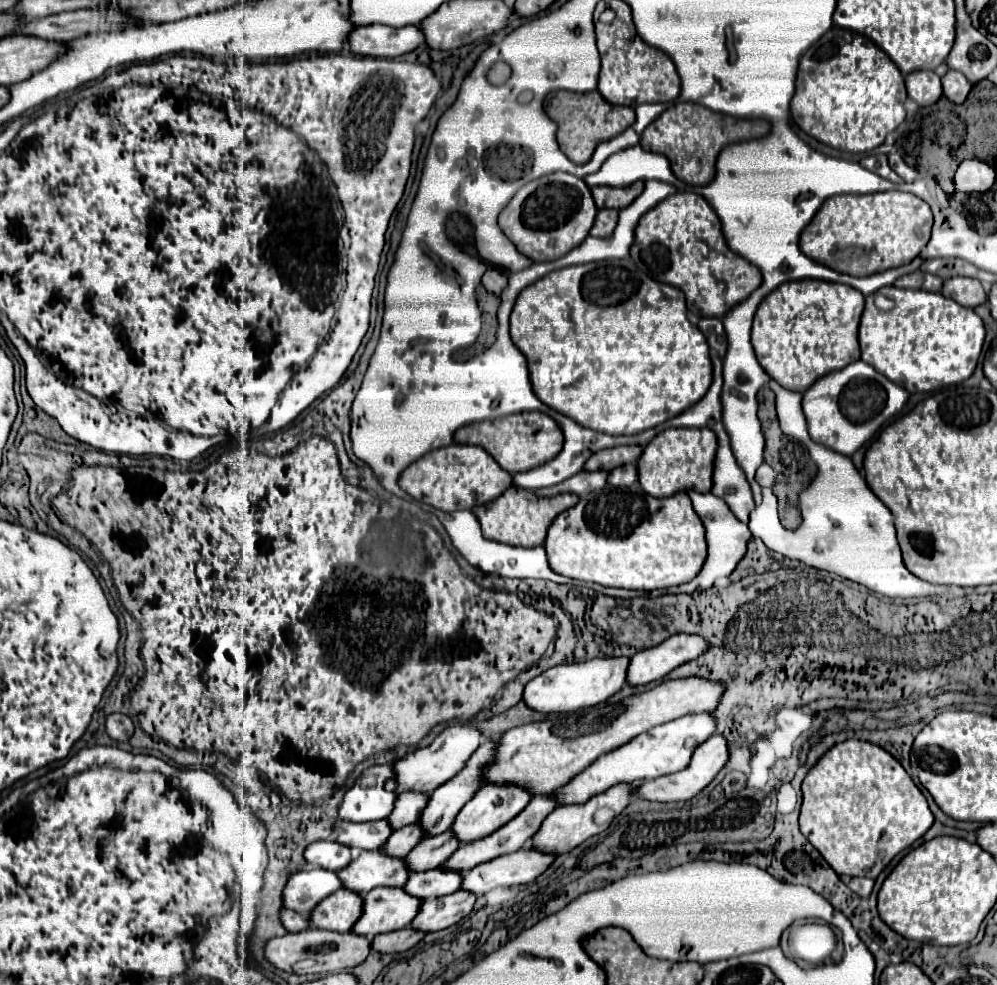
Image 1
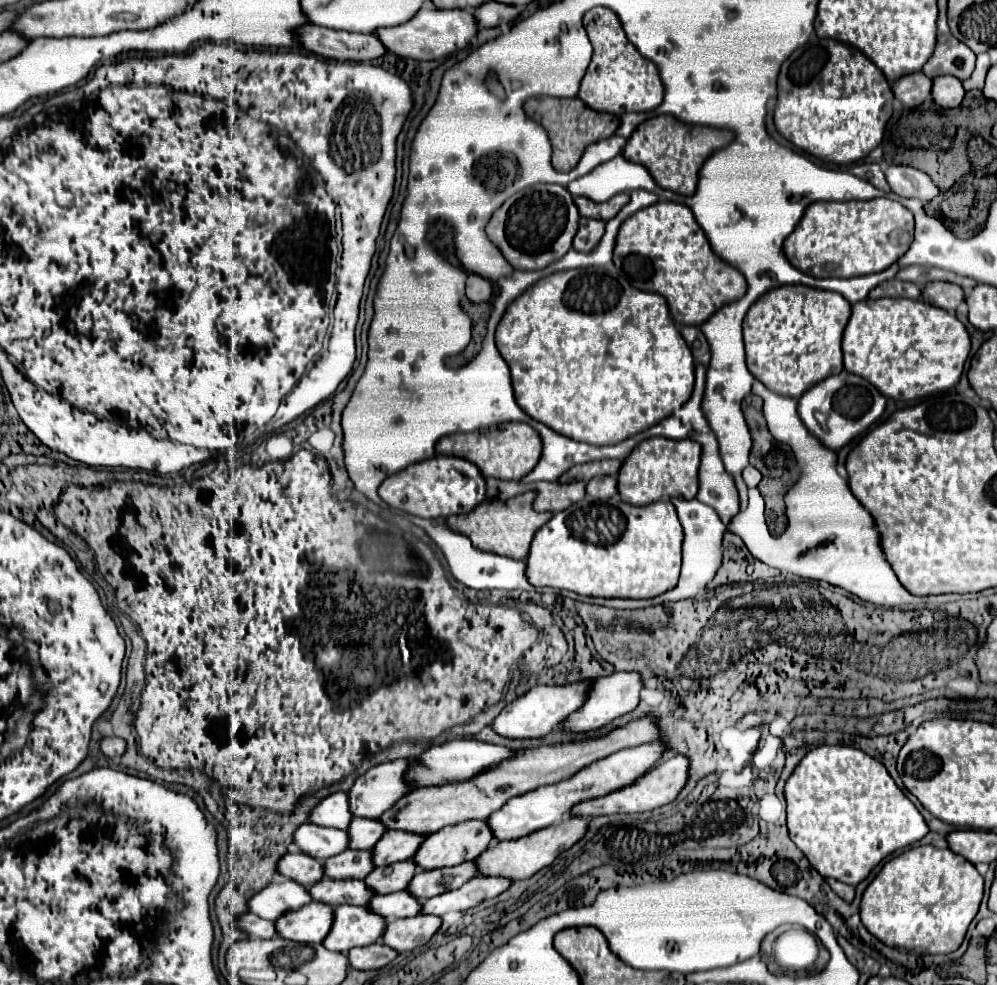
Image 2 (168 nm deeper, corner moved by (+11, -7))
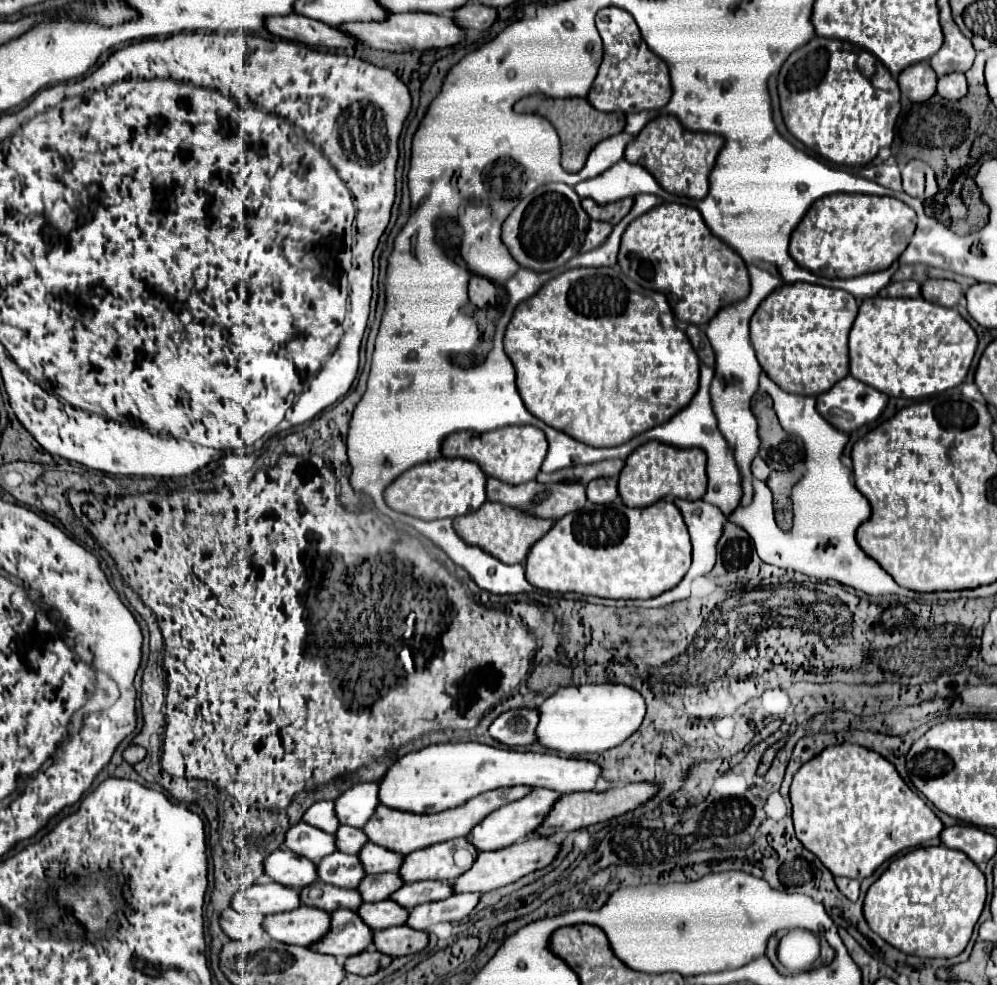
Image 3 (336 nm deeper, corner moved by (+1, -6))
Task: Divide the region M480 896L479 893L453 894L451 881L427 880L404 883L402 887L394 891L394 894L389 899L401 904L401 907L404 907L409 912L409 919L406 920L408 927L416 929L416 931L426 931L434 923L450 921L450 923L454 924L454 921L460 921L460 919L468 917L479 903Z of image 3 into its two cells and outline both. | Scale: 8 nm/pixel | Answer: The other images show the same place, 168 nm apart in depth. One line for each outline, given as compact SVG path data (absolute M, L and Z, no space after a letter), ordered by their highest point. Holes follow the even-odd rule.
M427 880L414 883L404 883L402 887L394 891L394 894L389 898L395 903L401 904L406 911L411 911L412 908L424 903L440 901L451 897L453 894L452 882L443 880Z
M479 893L452 894L440 901L418 905L409 911L406 925L416 931L426 931L434 923L450 921L454 924L454 921L460 921L471 914L479 903L480 896Z

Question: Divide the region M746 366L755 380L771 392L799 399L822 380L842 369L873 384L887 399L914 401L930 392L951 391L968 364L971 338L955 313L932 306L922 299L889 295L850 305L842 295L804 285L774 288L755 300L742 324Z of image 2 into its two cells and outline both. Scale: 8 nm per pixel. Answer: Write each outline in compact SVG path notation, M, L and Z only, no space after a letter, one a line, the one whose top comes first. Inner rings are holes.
M784 285L762 294L742 324L750 374L771 392L799 399L809 388L844 369L841 342L850 315L848 300L830 290Z
M889 295L851 305L850 321L844 329L841 348L844 369L873 384L887 399L914 401L930 392L951 391L959 383L968 364L971 338L955 313L932 306L922 299Z

